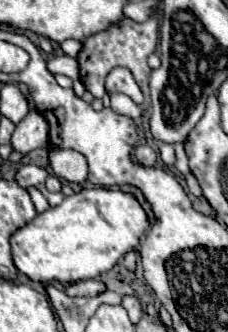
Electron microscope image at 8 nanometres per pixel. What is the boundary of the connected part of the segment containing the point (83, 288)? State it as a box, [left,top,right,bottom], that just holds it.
[65,280,105,296]

